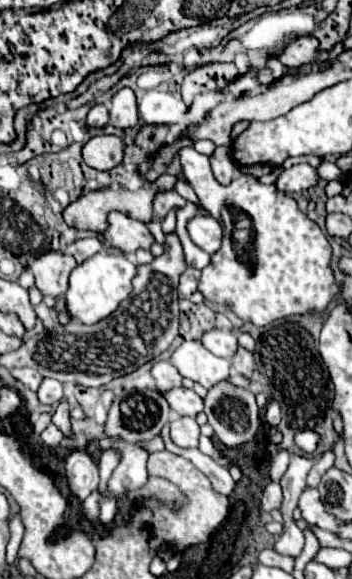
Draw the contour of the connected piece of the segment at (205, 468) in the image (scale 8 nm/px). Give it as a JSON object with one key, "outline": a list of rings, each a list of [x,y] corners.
{"outline":[[[197,448],[177,450],[177,454],[183,456],[183,458],[187,458],[191,464],[195,464],[195,466],[197,466],[197,468],[199,468],[199,470],[201,470],[209,480],[211,480],[215,492],[219,492],[221,496],[229,496],[229,494],[233,492],[235,482],[233,482],[229,470],[221,468],[221,466],[219,466],[217,462],[213,462],[209,456],[201,454]]]}

